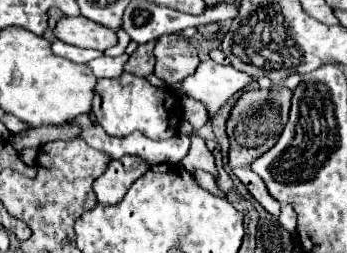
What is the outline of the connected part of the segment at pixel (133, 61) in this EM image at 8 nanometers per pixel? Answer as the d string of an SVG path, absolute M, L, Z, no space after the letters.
M155 42L137 46L137 50L129 56L129 60L125 64L125 72L133 74L133 76L139 76L139 78L151 76L153 74L153 66L155 66L153 48L155 48Z

